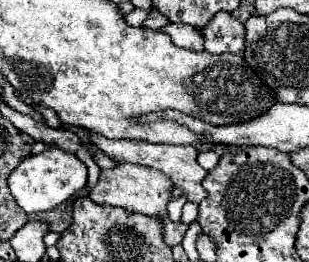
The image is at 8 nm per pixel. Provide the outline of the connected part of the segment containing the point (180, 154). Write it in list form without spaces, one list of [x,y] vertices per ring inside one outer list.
[[[90,133],[90,141],[100,149],[104,151],[110,159],[114,159],[116,163],[136,163],[136,165],[144,165],[144,167],[150,167],[150,169],[158,169],[162,171],[166,177],[170,177],[172,185],[182,189],[184,197],[188,201],[194,201],[194,203],[200,203],[204,197],[206,197],[206,191],[202,187],[202,179],[206,177],[206,169],[198,165],[196,161],[196,155],[198,151],[192,147],[192,145],[154,145],[154,143],[146,143],[146,141],[132,141],[132,139],[118,139],[118,141],[112,141],[112,139],[106,139],[98,133]]]

